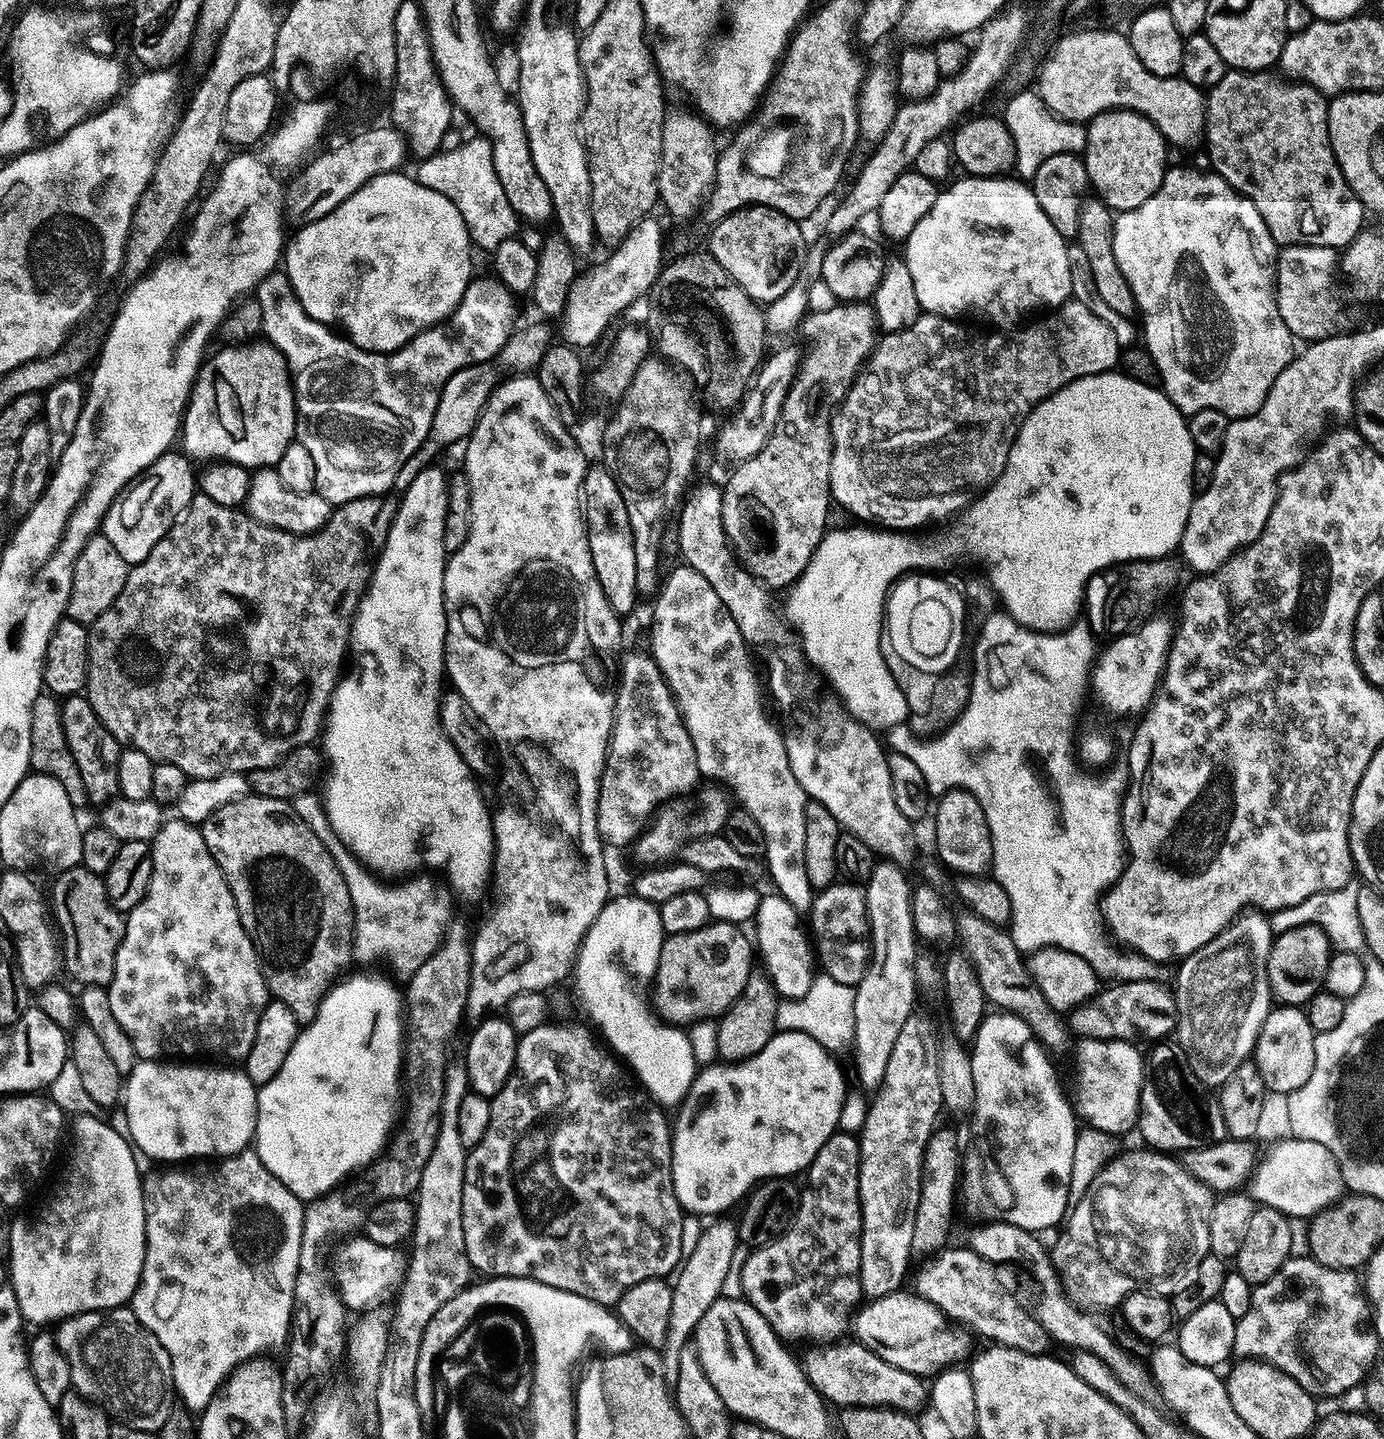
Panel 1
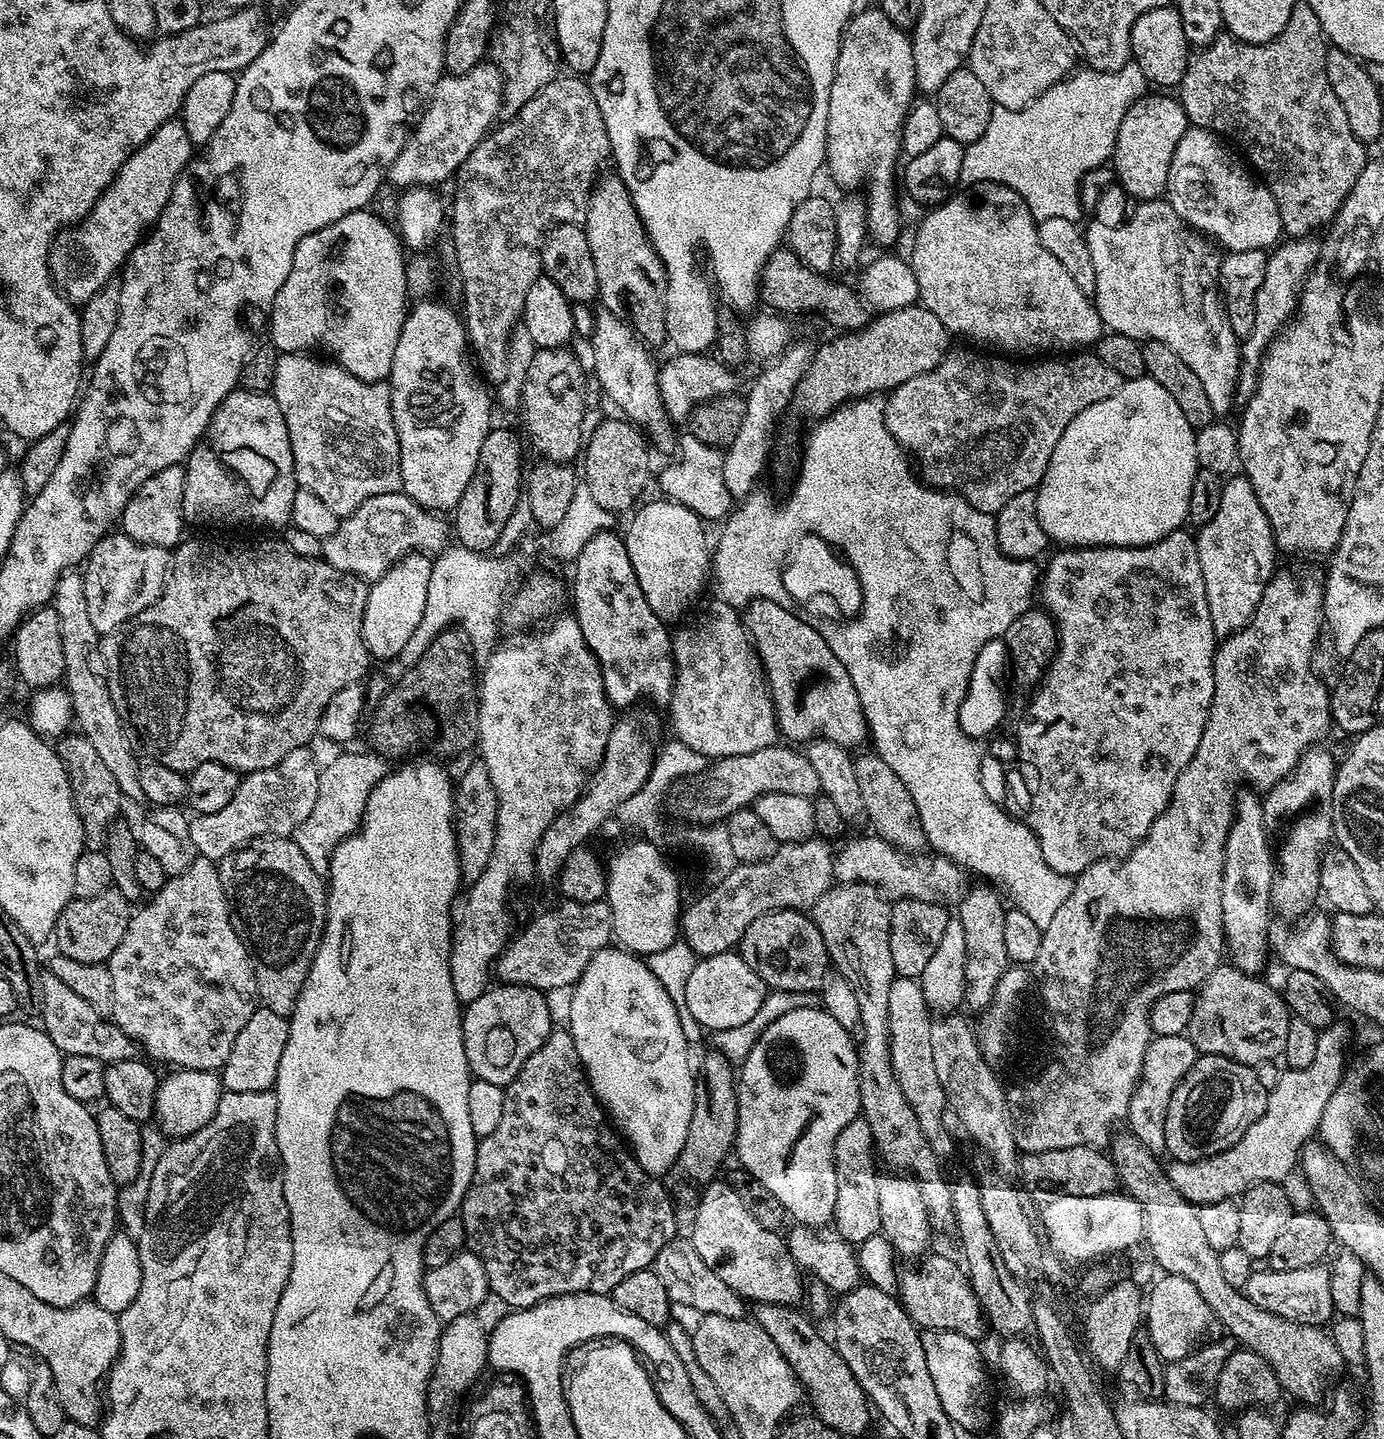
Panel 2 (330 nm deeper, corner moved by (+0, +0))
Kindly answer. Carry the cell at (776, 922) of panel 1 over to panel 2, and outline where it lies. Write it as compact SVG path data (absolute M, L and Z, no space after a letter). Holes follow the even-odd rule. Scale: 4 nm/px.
M729 951L701 957L692 970L686 985L686 1008L705 1030L721 1032L733 1026L742 1026L762 1006L769 988L762 977L736 963L735 955Z

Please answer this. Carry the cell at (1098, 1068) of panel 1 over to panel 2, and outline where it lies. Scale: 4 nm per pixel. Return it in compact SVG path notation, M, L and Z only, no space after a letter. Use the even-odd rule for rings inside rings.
M1187 1035L1156 1036L1148 1044L1146 1058L1142 1062L1142 1074L1130 1098L1126 1117L1127 1131L1146 1146L1146 1150L1157 1154L1166 1149L1166 1110L1170 1110L1170 1098L1182 1082L1182 1078L1194 1066L1198 1053Z

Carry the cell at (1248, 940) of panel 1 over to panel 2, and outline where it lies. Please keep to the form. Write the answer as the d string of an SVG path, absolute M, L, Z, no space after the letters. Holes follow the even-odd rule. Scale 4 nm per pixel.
M1241 791L1236 797L1236 818L1224 843L1222 922L1226 956L1233 968L1255 976L1270 960L1270 919L1272 879L1276 873L1270 830L1264 825L1264 805L1255 791Z

